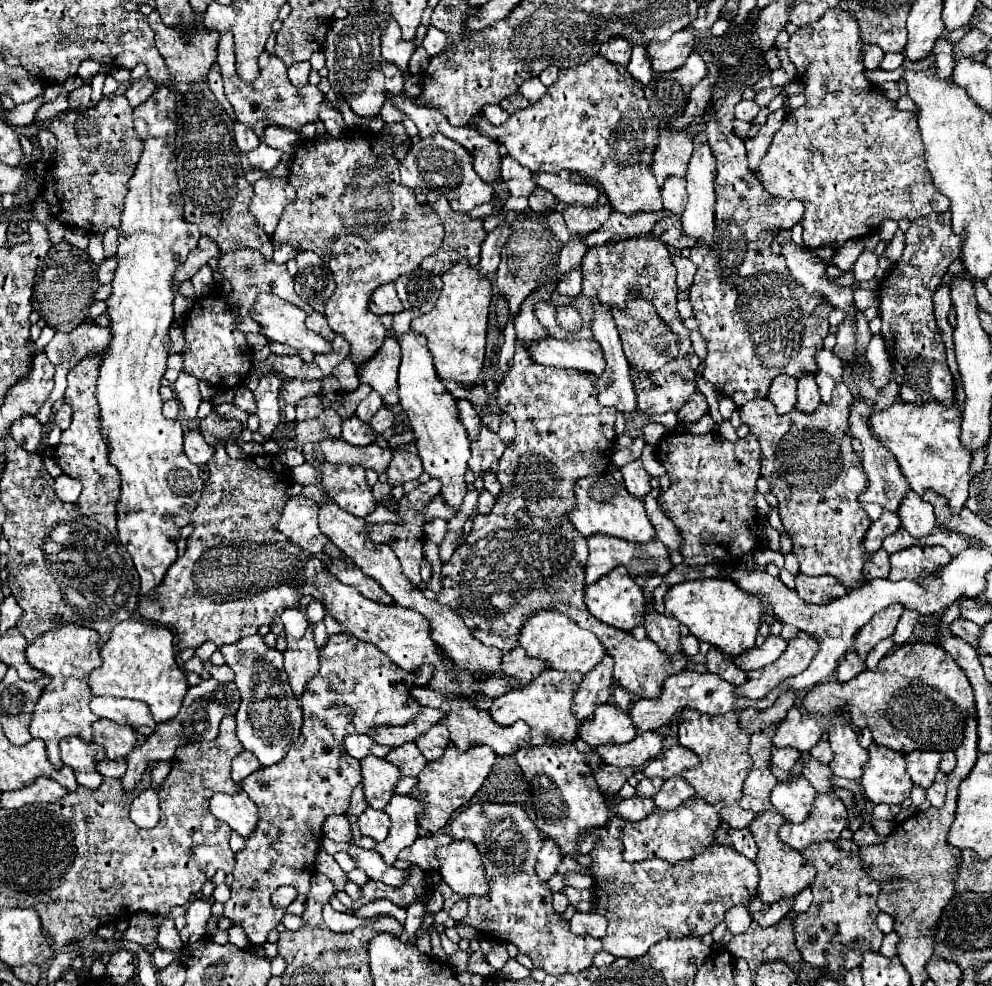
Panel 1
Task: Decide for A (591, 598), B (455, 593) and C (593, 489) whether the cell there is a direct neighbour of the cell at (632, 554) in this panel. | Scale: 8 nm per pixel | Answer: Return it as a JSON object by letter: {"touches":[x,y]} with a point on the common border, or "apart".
{"A":{"touches":[615,568]},"B":{"touches":[586,560]},"C":{"touches":[621,538]}}

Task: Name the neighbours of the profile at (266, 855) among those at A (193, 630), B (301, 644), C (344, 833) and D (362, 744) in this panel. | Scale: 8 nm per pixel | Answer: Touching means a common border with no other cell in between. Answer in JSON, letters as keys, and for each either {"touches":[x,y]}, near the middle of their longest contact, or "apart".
{"A":{"touches":[390,659]},"B":{"touches":[313,676]},"C":{"touches":[326,817]},"D":{"touches":[344,746]}}

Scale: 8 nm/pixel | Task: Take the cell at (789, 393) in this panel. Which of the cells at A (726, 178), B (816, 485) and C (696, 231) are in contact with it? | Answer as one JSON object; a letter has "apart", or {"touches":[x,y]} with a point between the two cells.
{"A":{"touches":[777,376]},"B":{"touches":[776,407]},"C":"apart"}

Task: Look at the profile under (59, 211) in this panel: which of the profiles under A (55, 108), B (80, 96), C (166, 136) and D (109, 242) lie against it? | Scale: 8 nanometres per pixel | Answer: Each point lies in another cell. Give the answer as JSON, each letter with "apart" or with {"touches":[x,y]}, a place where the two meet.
{"A":{"touches":[56,115]},"B":{"touches":[80,107]},"C":{"touches":[136,165]},"D":{"touches":[109,228]}}

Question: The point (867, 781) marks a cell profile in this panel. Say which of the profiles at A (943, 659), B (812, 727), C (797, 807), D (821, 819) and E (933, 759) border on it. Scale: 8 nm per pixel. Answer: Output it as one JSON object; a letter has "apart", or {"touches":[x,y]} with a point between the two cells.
{"A":{"touches":[889,748]},"B":"apart","C":"apart","D":"apart","E":{"touches":[906,770]}}

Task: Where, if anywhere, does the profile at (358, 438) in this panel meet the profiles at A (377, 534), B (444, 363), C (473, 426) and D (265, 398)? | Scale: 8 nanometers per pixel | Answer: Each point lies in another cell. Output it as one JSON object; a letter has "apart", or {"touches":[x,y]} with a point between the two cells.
{"A":"apart","B":"apart","C":"apart","D":"apart"}

